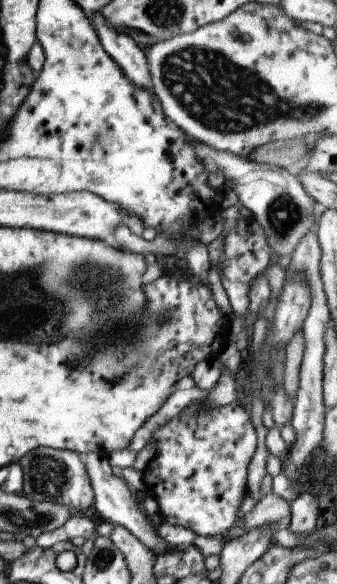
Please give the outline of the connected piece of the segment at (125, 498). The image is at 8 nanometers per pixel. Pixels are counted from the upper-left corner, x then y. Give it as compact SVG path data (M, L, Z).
M87 453L87 455L81 454L80 459L81 463L85 465L85 471L87 471L87 477L89 477L89 485L91 485L91 491L93 491L93 507L105 521L127 529L129 533L132 533L137 538L137 541L141 541L147 549L153 551L154 557L169 553L169 551L180 553L179 547L171 547L161 537L158 537L157 529L153 527L152 522L145 515L142 508L137 505L135 494L129 491L129 487L127 487L122 477L115 477L112 474L112 467L106 457L101 457L99 453Z

